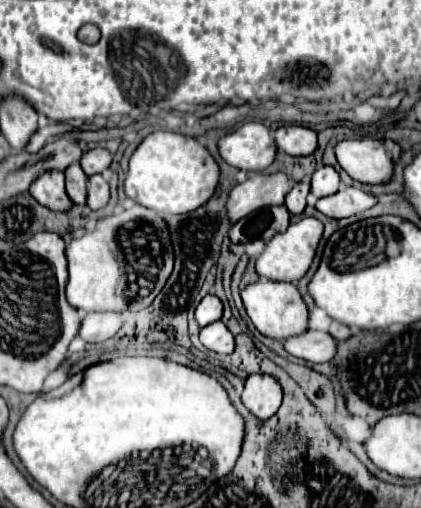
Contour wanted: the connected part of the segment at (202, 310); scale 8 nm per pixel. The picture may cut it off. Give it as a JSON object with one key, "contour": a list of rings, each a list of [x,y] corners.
{"contour":[[[206,295],[200,305],[196,307],[196,321],[200,327],[206,327],[214,321],[218,321],[222,317],[222,301],[216,297],[216,295]]]}

